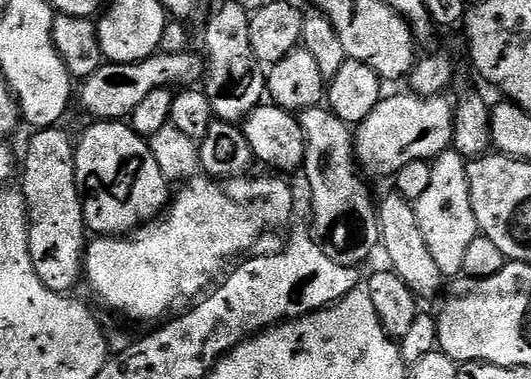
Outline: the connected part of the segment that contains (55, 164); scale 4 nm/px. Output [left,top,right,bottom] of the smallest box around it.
[20,126,88,294]

